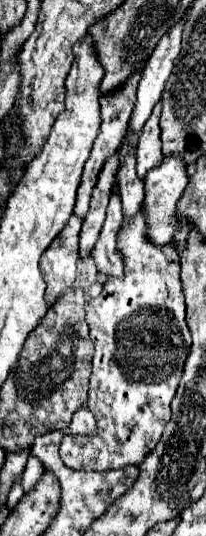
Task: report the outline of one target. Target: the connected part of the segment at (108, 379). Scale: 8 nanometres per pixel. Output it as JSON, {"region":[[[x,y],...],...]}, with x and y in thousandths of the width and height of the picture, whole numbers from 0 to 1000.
{"region":[[[660,399],[650,407],[631,407],[631,414],[612,422],[592,422],[583,437],[573,437],[573,466],[592,474],[592,485],[602,485],[602,519],[534,519],[515,530],[505,530],[505,541],[495,549],[466,556],[466,560],[437,560],[417,567],[417,601],[437,608],[437,631],[456,638],[456,668],[447,668],[447,698],[437,698],[437,728],[427,728],[427,765],[456,772],[466,780],[466,802],[456,810],[320,810],[301,828],[291,828],[291,854],[311,858],[320,869],[359,873],[359,877],[553,877],[553,873],[602,873],[621,866],[680,866],[699,858],[699,851],[767,828],[777,813],[786,813],[786,802],[806,795],[806,787],[825,784],[825,750],[854,735],[854,724],[864,724],[864,713],[874,713],[874,701],[883,701],[883,687],[893,687],[893,675],[913,668],[913,657],[922,657],[922,616],[903,608],[903,597],[893,597],[893,549],[883,549],[883,530],[874,530],[874,493],[864,493],[864,470],[854,463],[825,463],[825,459],[748,459],[728,451],[709,451],[709,418],[699,418],[699,407],[689,399]]]}

